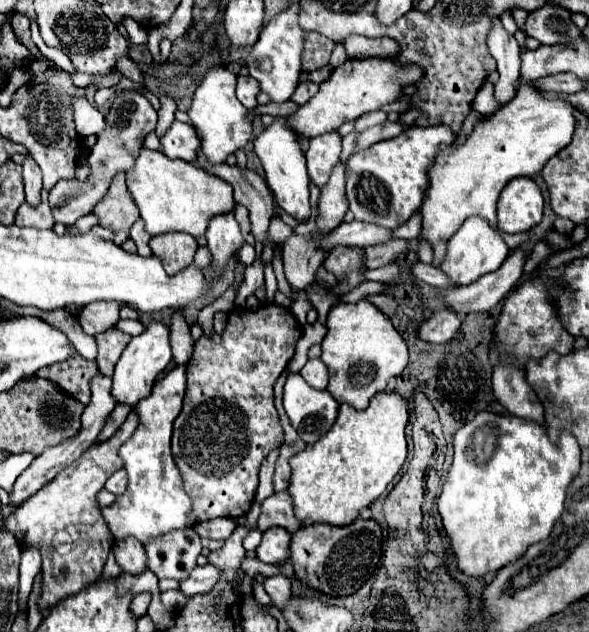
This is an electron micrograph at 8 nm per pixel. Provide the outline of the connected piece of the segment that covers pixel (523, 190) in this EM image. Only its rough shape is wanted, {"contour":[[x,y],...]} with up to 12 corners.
{"contour":[[531,178],[511,180],[499,198],[497,228],[527,232],[543,218]]}

